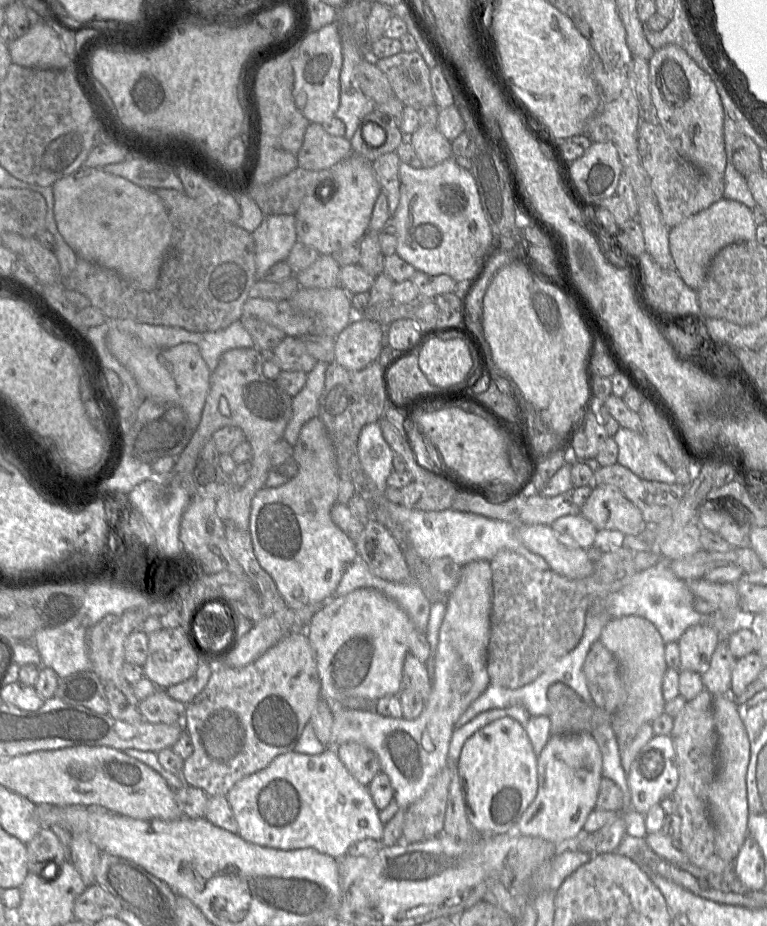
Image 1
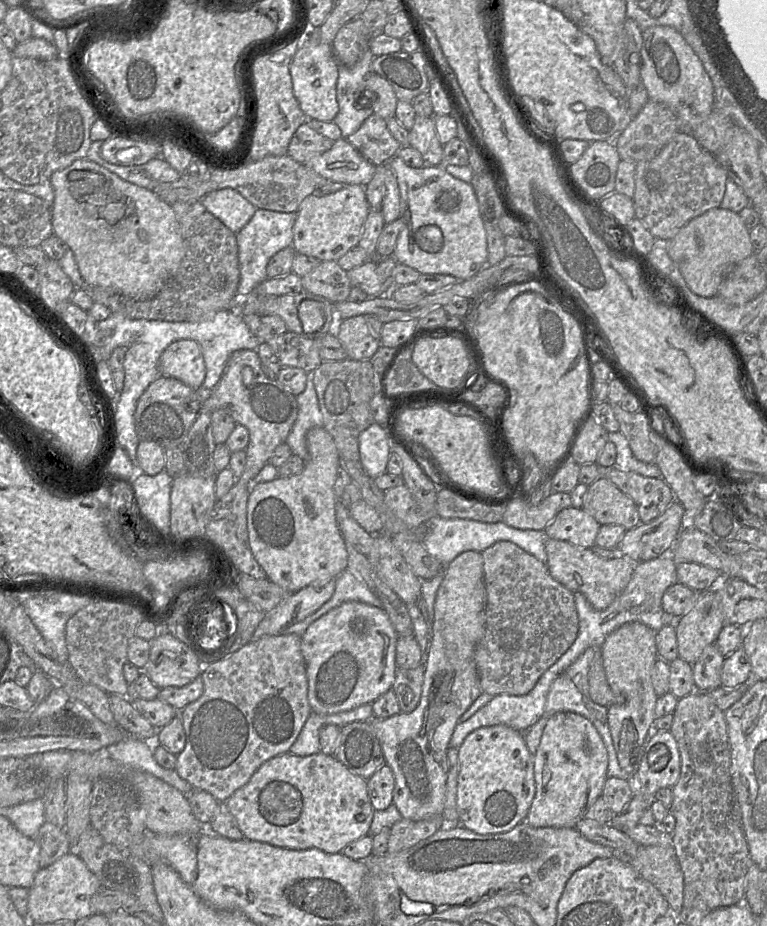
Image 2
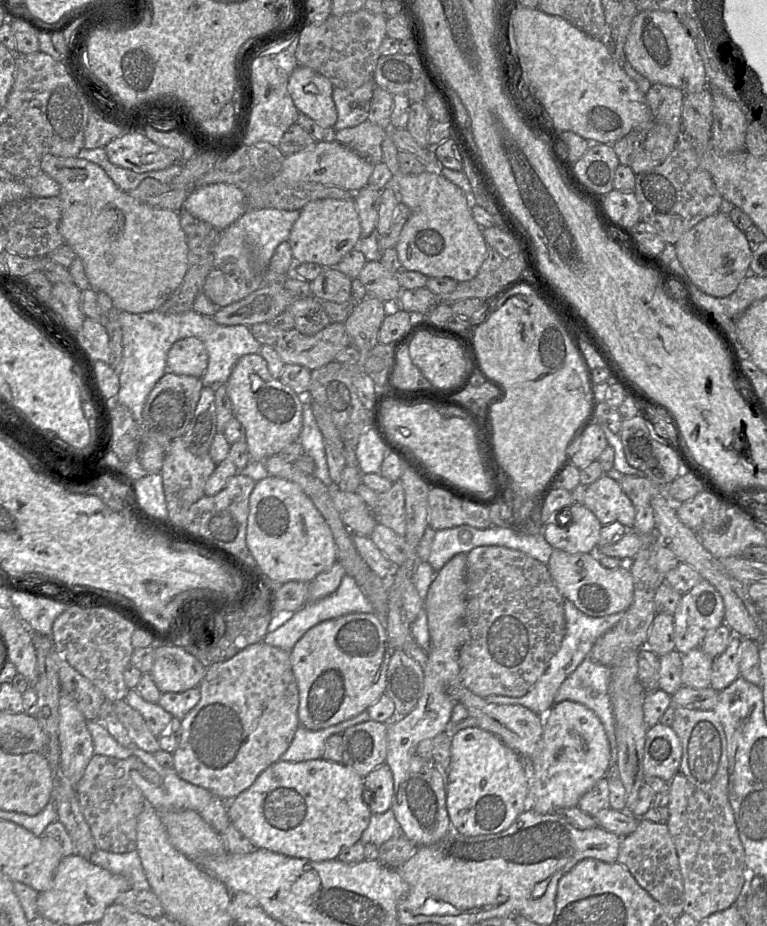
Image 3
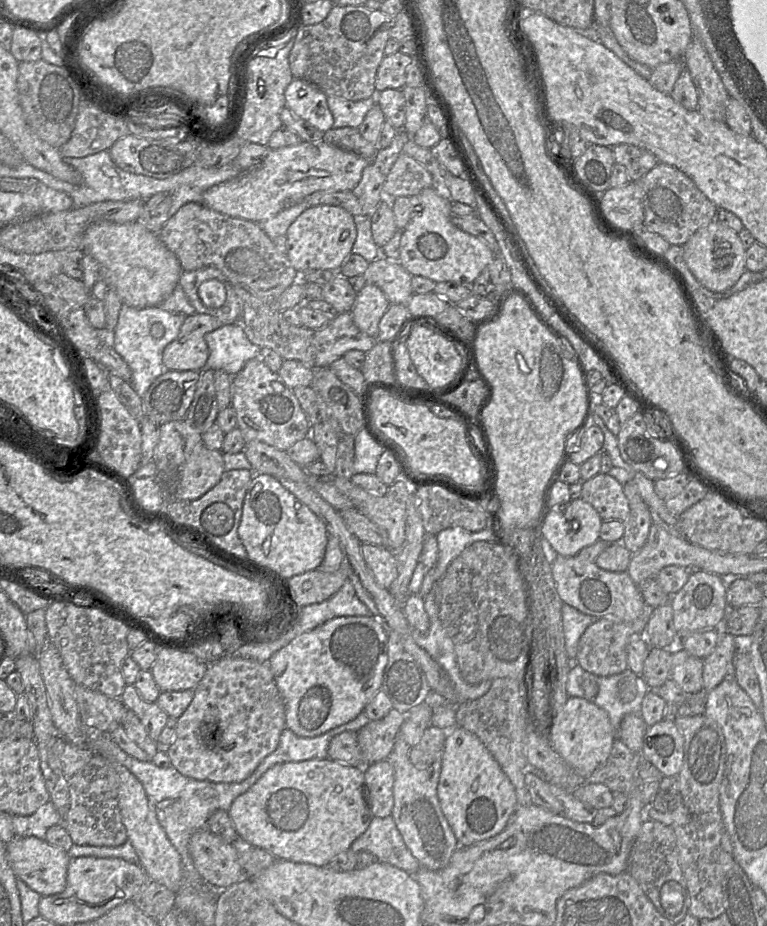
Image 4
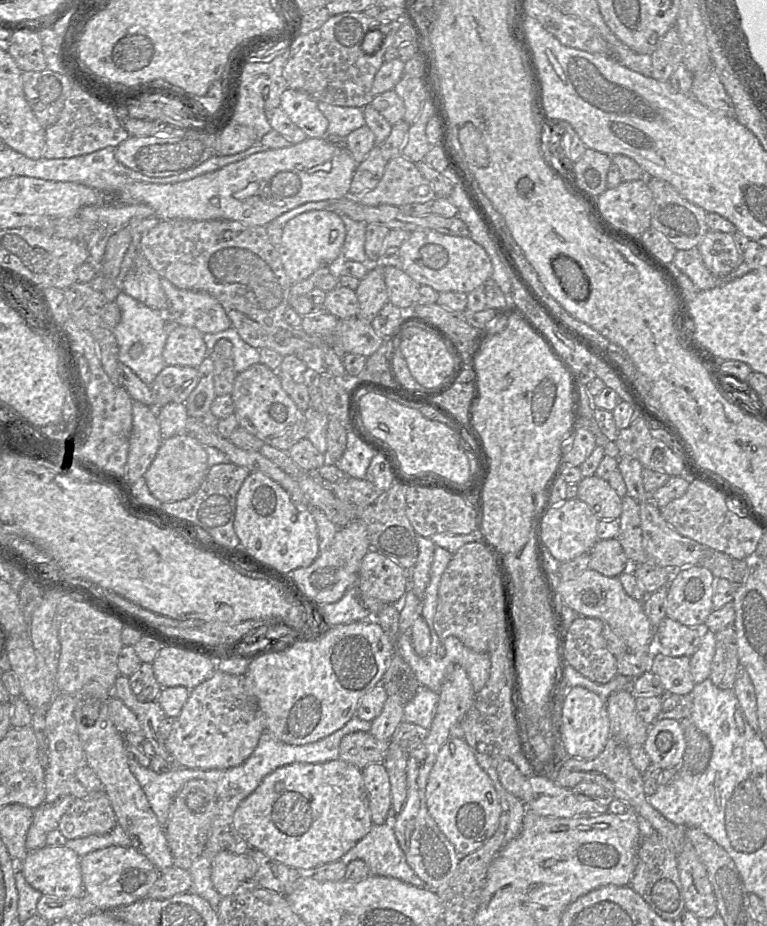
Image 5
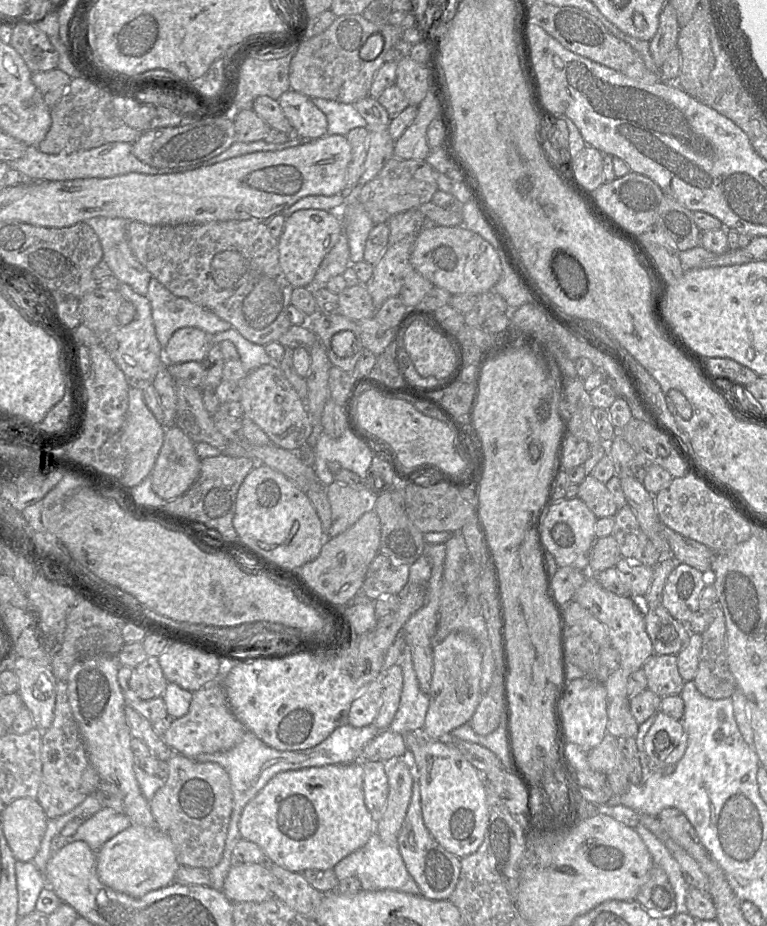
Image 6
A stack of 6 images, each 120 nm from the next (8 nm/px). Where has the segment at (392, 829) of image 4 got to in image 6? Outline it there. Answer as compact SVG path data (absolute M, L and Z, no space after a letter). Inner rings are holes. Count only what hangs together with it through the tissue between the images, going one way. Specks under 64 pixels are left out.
M374 832L367 843L352 852L333 867L339 881L354 876L361 882L366 891L394 890L411 895L420 895L420 889L407 871L397 845L387 845Z

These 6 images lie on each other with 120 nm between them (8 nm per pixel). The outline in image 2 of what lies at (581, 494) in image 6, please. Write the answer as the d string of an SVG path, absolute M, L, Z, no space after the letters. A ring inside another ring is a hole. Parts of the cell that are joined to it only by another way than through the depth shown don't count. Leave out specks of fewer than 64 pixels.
M598 477L588 486L582 509L600 525L615 524L630 530L641 523L634 501L607 477Z

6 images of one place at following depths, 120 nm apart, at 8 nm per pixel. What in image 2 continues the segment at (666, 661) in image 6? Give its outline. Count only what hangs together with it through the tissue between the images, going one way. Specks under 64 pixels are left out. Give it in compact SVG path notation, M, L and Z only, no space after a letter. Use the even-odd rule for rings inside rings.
M715 643L707 646L692 664L695 691L708 692L721 686L721 670L725 657Z

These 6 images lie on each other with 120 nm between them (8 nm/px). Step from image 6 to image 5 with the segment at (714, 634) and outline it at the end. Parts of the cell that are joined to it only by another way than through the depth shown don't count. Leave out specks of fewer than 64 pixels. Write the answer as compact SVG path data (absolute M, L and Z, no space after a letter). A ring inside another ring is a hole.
M728 626L715 633L715 654L709 679L720 689L733 689L739 668L736 633Z

